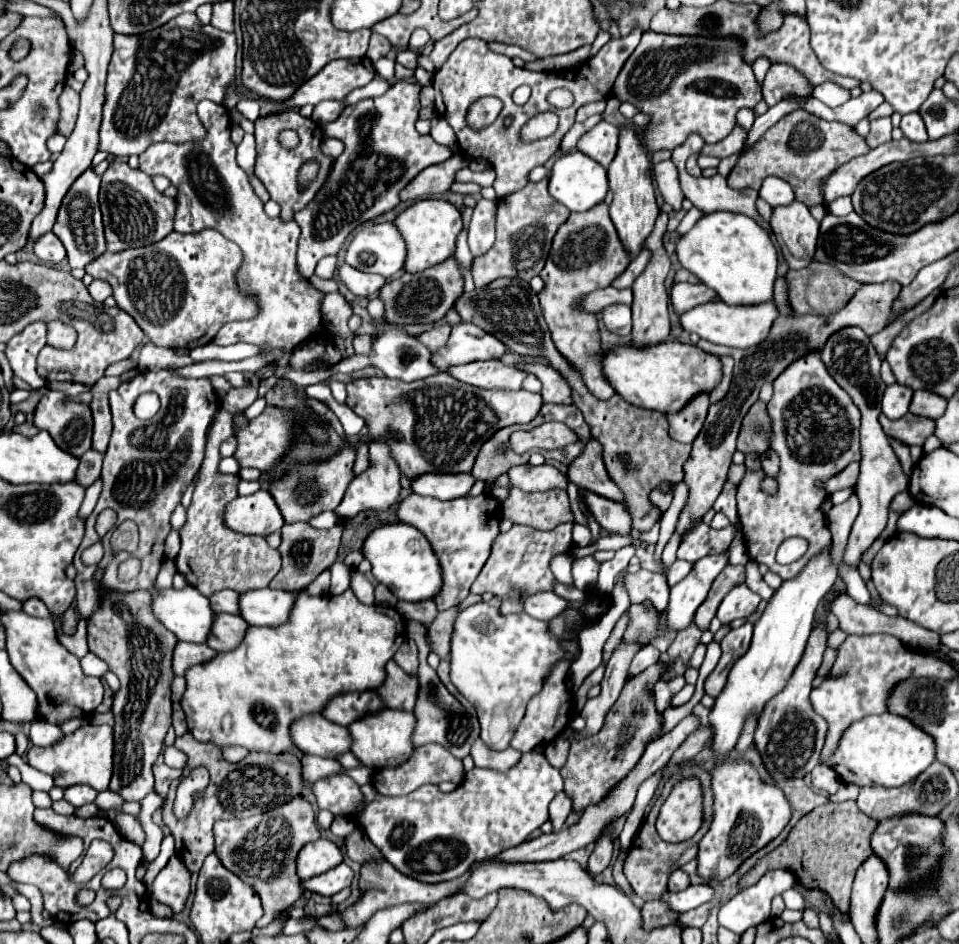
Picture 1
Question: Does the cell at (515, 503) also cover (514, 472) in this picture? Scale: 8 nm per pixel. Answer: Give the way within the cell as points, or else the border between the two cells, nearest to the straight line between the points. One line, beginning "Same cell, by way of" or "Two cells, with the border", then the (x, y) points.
Two cells, with the border (510, 486), (518, 487), (519, 489), (522, 489), (523, 491), (529, 493), (549, 492), (551, 491), (551, 489), (565, 490)

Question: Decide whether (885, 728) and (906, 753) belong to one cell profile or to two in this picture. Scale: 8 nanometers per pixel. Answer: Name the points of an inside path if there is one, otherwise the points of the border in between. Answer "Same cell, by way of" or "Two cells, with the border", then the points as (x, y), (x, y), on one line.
Same cell, by way of (896, 740)

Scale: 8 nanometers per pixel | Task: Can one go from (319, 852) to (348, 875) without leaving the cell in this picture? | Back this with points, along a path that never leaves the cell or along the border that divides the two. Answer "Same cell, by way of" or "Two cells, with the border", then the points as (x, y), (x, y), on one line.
Two cells, with the border (302, 881), (328, 873), (331, 869), (336, 869), (344, 862)

